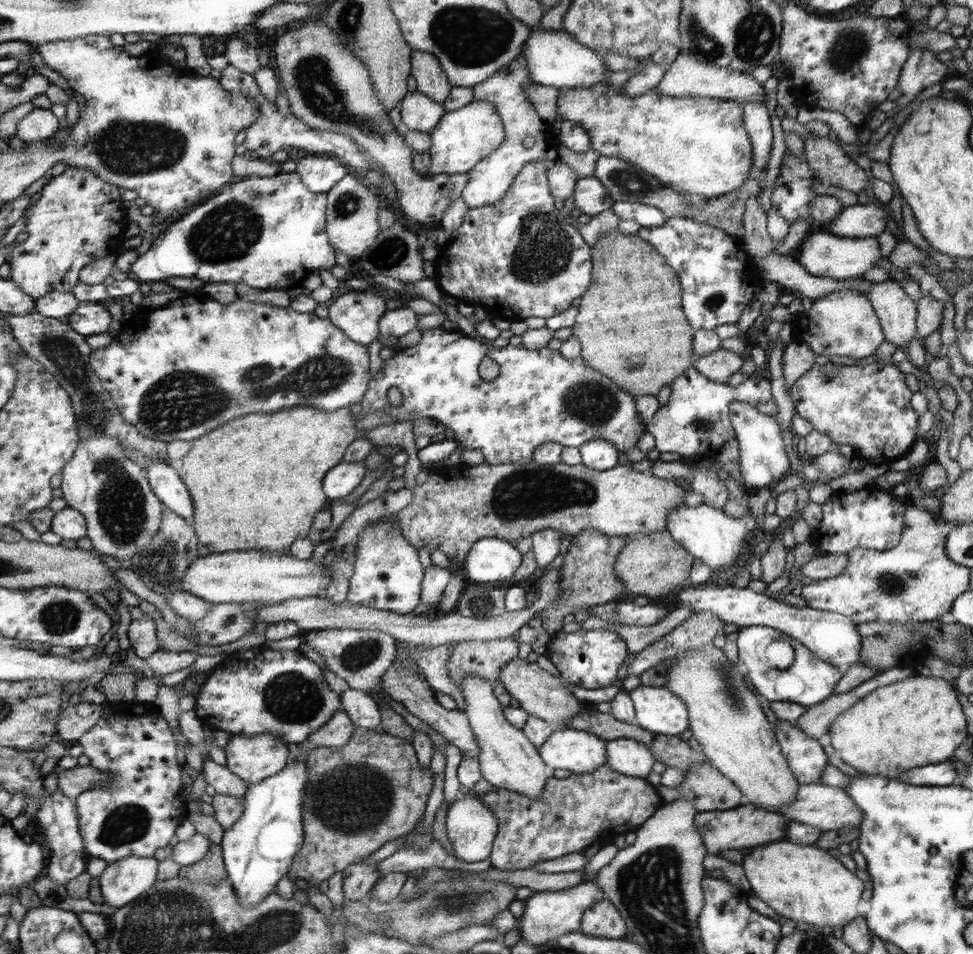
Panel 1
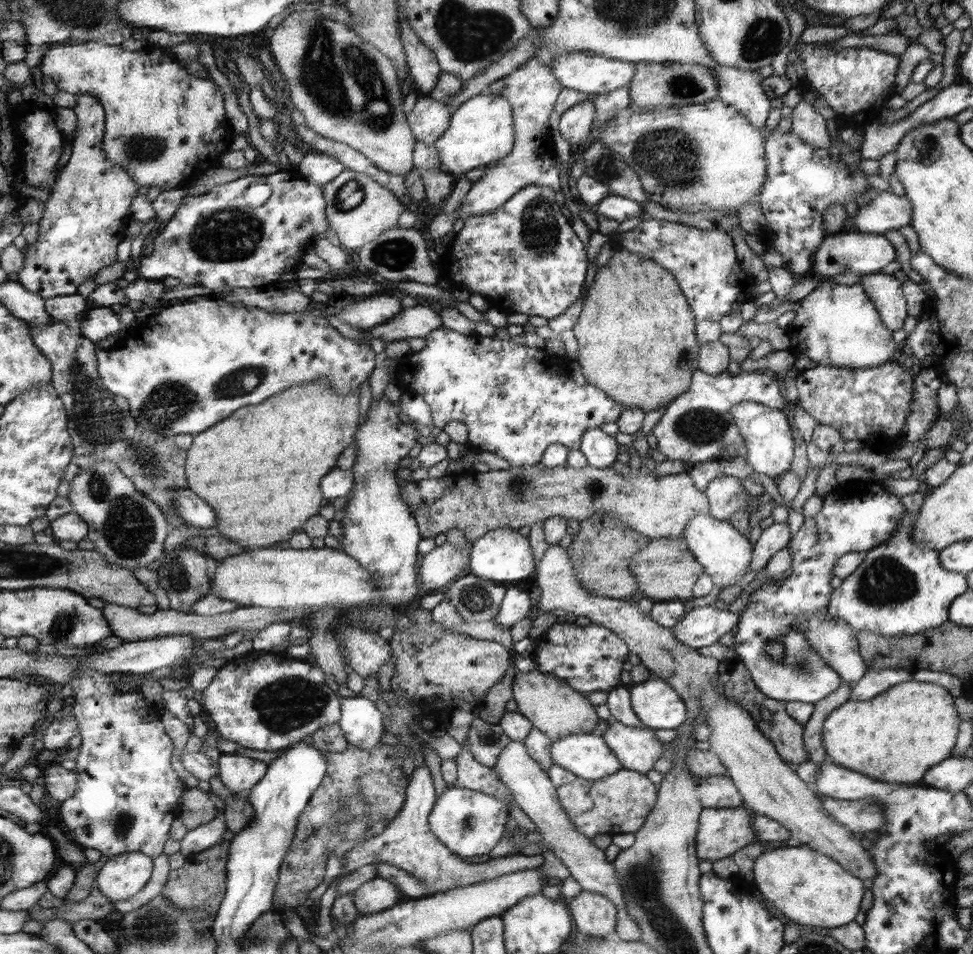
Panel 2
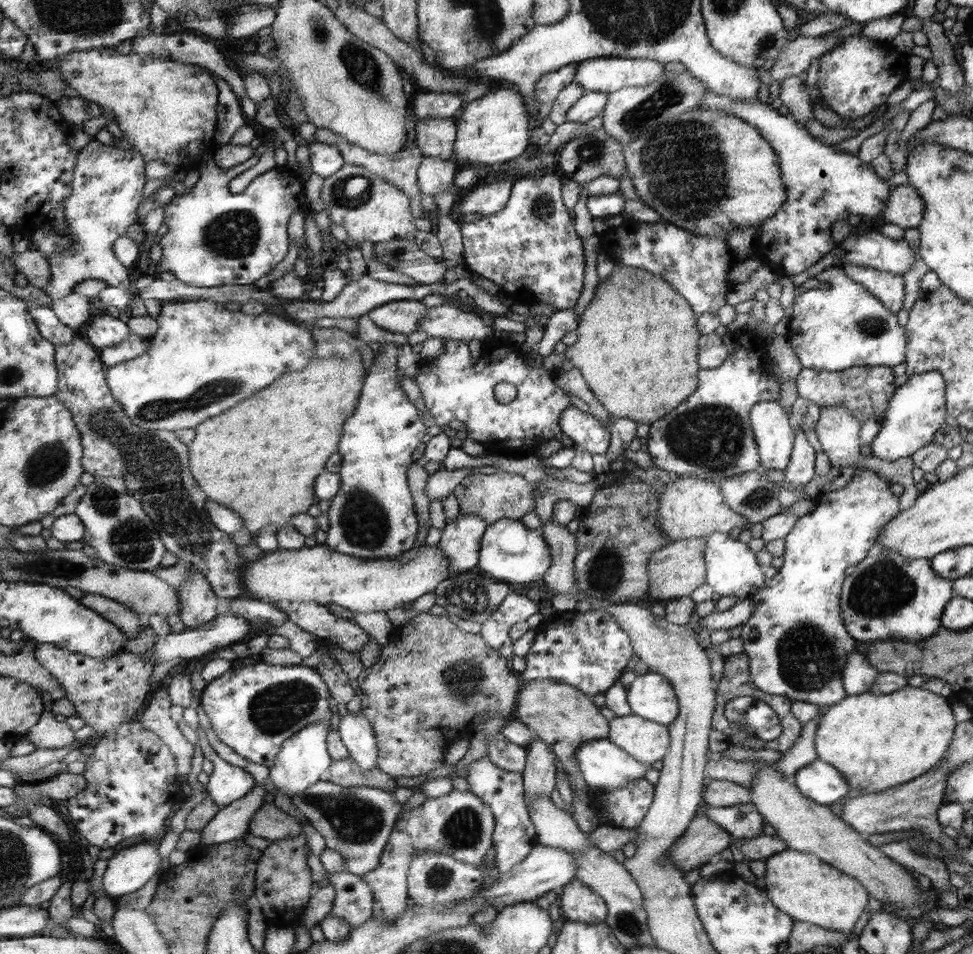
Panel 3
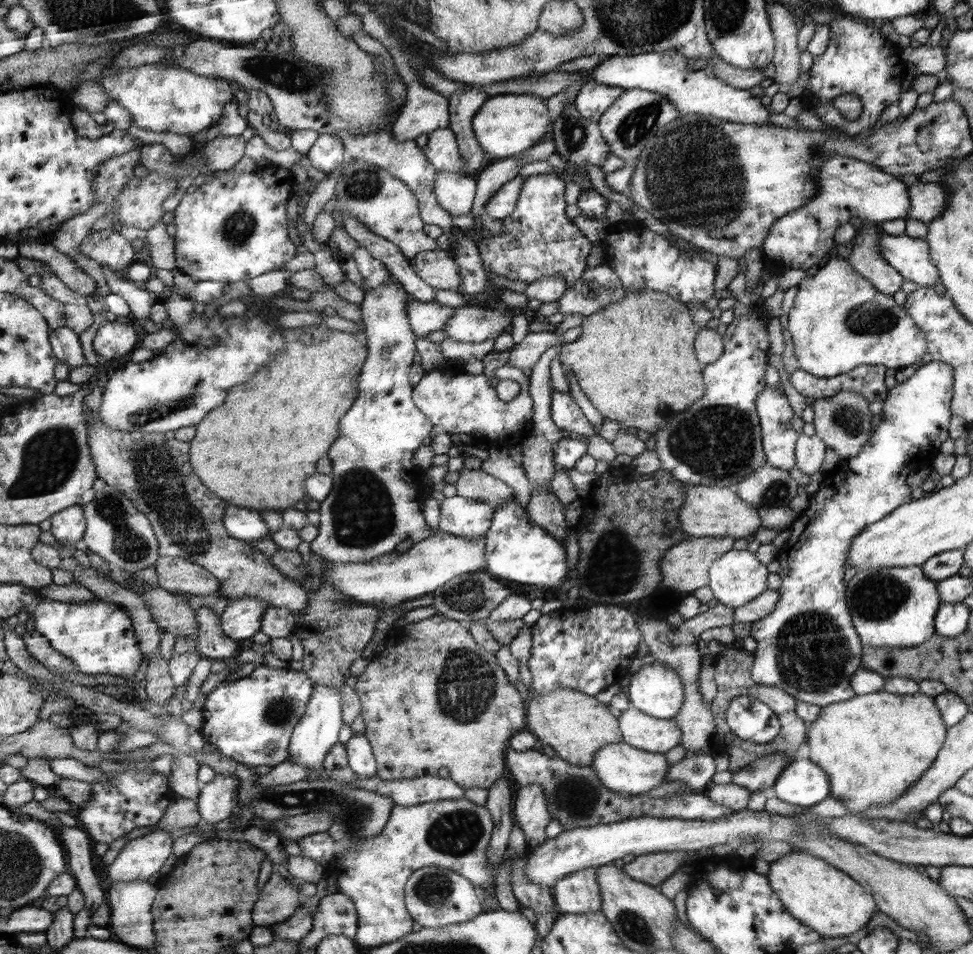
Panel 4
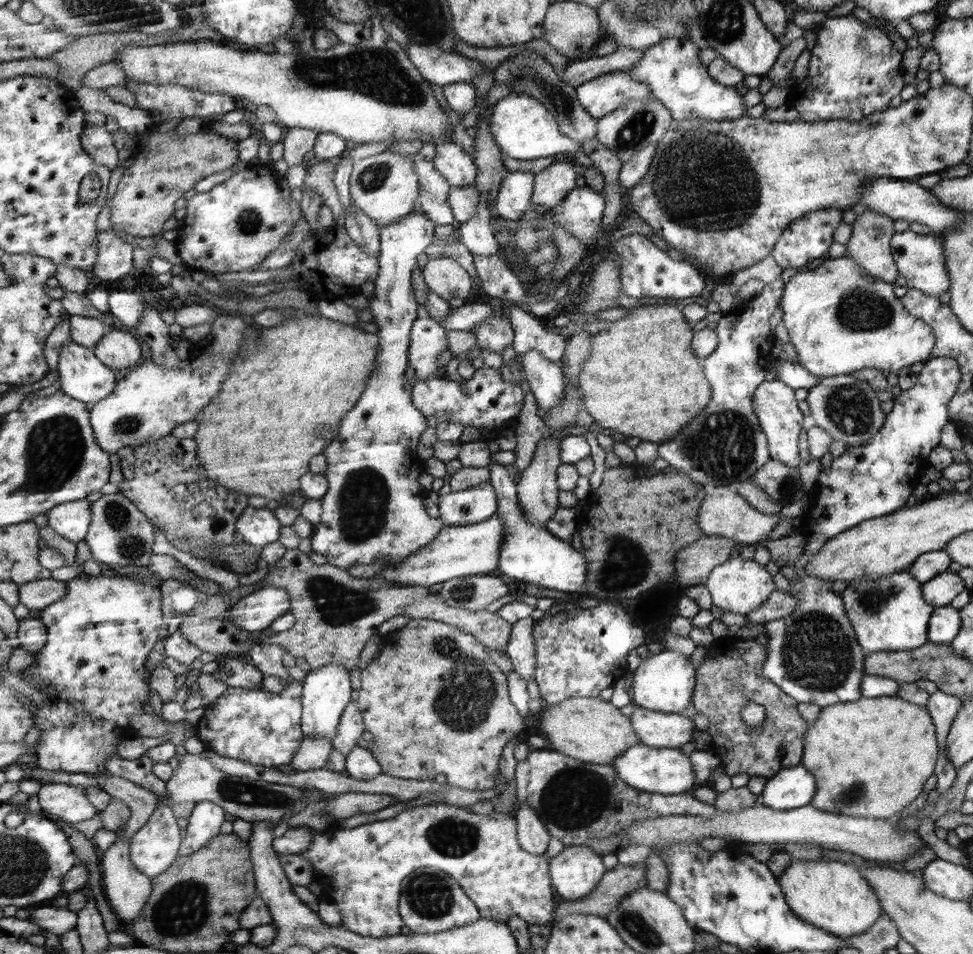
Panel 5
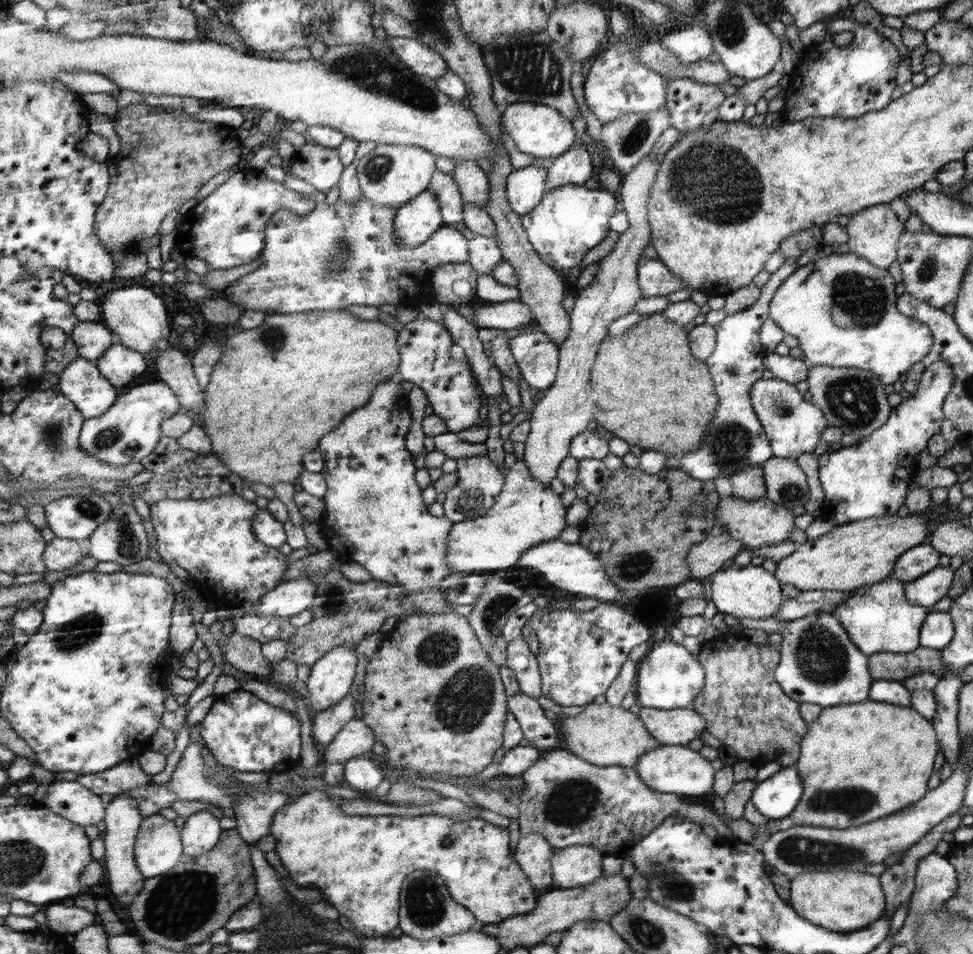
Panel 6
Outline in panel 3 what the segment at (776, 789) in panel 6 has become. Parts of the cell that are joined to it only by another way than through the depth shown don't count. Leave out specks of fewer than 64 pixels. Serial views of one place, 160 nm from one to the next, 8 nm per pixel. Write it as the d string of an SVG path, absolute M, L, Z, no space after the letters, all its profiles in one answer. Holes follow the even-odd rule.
M816 759L798 769L794 775L798 790L806 798L823 805L831 805L849 792L846 779L830 763Z

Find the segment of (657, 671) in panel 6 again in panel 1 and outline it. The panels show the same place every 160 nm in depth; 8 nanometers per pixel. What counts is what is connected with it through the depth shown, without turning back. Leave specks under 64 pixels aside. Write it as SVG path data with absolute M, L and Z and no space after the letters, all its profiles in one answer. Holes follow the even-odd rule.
M640 685L628 692L635 708L635 724L658 734L680 735L689 728L689 709L668 687Z

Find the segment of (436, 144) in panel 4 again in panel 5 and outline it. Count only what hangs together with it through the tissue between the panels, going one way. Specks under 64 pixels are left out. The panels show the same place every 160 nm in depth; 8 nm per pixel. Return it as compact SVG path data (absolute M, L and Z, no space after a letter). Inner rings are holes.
M454 141L436 145L436 156L432 162L445 175L452 187L474 185L477 177L475 160Z

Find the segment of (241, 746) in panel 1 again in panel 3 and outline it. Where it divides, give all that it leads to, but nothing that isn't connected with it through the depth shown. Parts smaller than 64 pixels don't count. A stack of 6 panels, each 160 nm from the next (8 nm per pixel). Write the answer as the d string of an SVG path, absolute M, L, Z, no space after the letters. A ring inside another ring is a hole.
M220 756L214 758L214 770L209 773L205 784L208 797L220 810L229 806L232 801L245 797L256 786L254 777L244 769L224 761Z

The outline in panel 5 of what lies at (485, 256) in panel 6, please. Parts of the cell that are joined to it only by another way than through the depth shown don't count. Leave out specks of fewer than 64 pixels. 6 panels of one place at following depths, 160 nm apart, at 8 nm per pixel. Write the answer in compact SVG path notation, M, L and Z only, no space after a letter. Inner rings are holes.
M486 195L481 196L478 206L474 218L460 225L459 236L472 254L490 256L496 254L500 248L490 226L491 212Z

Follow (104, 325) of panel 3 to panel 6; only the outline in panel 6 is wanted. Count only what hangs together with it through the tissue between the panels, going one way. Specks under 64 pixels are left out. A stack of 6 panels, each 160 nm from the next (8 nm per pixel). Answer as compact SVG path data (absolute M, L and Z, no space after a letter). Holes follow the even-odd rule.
M121 342L114 343L95 363L107 378L107 381L118 391L124 386L132 384L142 372L148 370L146 358L142 358L136 350L130 350L128 346L122 346Z

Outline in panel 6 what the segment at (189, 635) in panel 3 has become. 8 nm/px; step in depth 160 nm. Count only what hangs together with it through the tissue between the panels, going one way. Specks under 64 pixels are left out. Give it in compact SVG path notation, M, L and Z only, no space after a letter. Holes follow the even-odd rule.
M308 578L282 581L280 585L267 593L258 606L254 607L253 615L293 617L313 606L317 598L317 586Z

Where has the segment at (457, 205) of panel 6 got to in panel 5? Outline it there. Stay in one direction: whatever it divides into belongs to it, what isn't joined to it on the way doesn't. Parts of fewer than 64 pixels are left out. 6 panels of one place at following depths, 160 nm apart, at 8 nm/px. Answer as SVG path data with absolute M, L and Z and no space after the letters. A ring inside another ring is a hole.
M420 153L408 156L415 162L416 171L420 175L420 203L418 210L428 218L431 218L436 224L452 224L456 218L453 214L452 204L449 202L449 193L452 189L452 184L450 184L445 175L437 169L434 162L424 159Z

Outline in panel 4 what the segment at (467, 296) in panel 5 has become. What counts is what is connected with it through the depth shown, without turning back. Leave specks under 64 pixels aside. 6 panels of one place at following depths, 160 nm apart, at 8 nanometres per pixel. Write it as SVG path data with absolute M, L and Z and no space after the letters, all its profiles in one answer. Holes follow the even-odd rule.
M423 250L410 259L416 274L435 290L456 290L461 285L458 265L446 250Z

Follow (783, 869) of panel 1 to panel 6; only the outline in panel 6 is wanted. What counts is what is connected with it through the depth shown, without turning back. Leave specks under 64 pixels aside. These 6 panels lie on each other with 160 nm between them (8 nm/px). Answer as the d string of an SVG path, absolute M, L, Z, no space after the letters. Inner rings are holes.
M858 871L806 872L790 883L789 902L799 915L811 923L837 933L849 933L869 927L885 914L885 894L879 876Z

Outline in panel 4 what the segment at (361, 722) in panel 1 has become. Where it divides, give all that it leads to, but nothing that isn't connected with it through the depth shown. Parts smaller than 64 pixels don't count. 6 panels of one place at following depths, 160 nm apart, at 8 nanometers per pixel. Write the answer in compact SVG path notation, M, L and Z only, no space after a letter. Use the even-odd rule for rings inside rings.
M354 732L346 742L345 749L348 765L359 777L373 777L377 774L377 760L364 734Z

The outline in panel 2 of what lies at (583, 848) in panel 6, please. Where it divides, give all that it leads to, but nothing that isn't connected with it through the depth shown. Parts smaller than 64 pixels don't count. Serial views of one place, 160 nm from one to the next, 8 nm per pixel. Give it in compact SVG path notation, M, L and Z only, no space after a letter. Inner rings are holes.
M582 890L570 900L569 906L578 932L594 938L615 934L618 906L605 895Z

